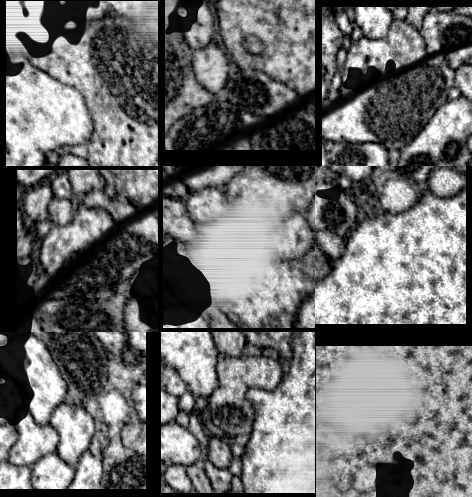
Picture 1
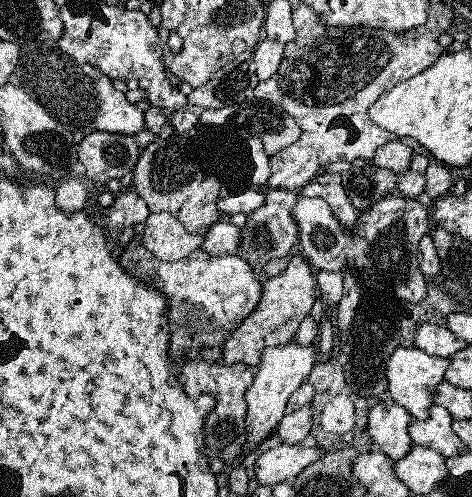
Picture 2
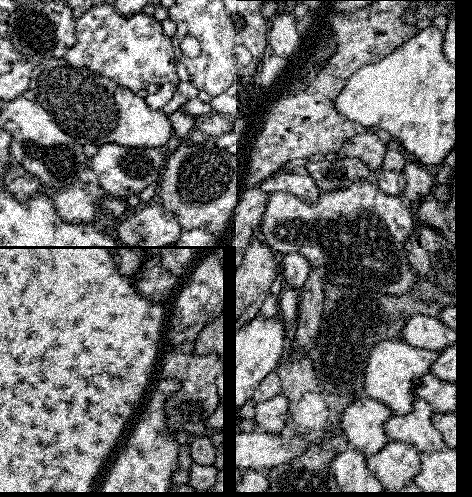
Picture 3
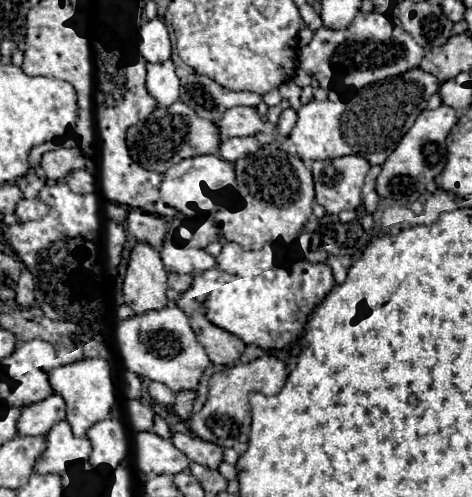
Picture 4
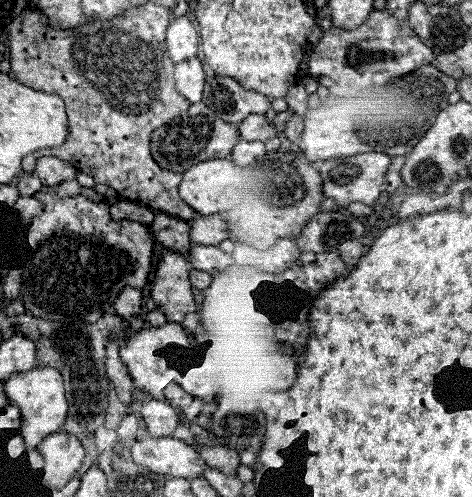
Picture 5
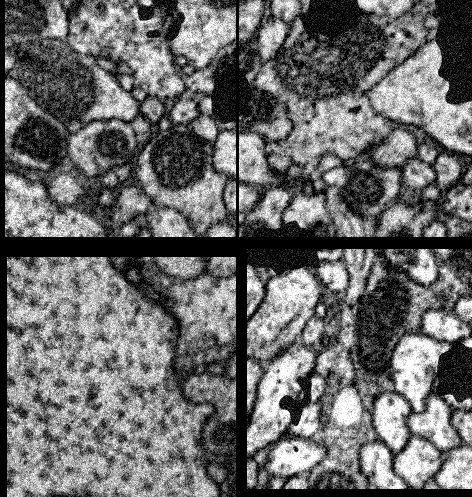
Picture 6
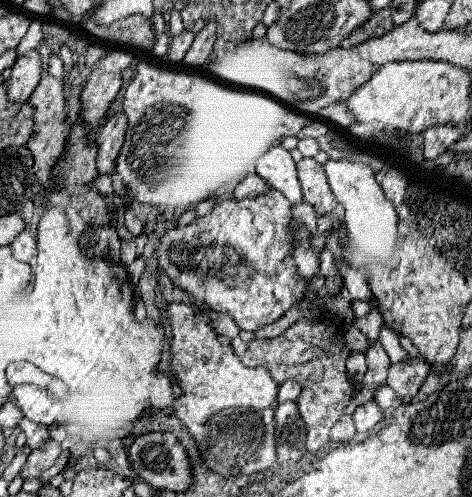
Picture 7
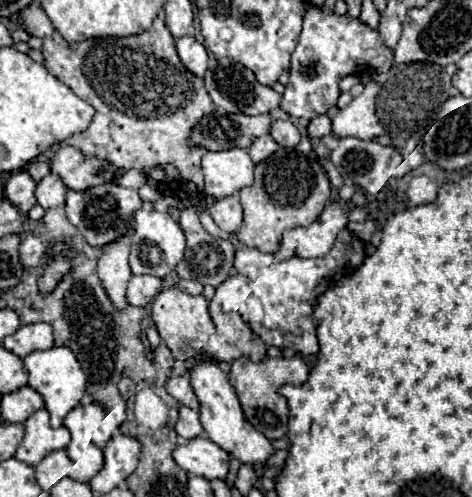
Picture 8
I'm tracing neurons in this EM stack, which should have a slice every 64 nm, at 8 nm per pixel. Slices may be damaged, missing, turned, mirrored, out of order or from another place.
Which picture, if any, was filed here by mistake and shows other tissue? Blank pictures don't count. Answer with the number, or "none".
7

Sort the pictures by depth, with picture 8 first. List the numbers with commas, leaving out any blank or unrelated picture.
8, 6, 2, 3, 1, 5, 4

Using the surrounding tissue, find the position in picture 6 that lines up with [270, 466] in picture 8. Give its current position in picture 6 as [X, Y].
[218, 483]

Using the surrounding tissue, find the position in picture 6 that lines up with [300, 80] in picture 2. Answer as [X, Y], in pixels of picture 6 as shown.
[306, 66]

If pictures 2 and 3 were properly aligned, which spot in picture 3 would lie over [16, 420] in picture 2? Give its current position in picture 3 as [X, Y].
[4, 420]

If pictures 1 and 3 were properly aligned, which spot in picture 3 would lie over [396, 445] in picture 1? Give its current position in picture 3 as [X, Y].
[70, 440]

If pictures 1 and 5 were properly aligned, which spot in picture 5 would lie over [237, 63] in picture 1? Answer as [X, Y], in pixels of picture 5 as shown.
[214, 67]

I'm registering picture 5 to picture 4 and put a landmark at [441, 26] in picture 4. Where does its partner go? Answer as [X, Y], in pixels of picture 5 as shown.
[453, 29]

